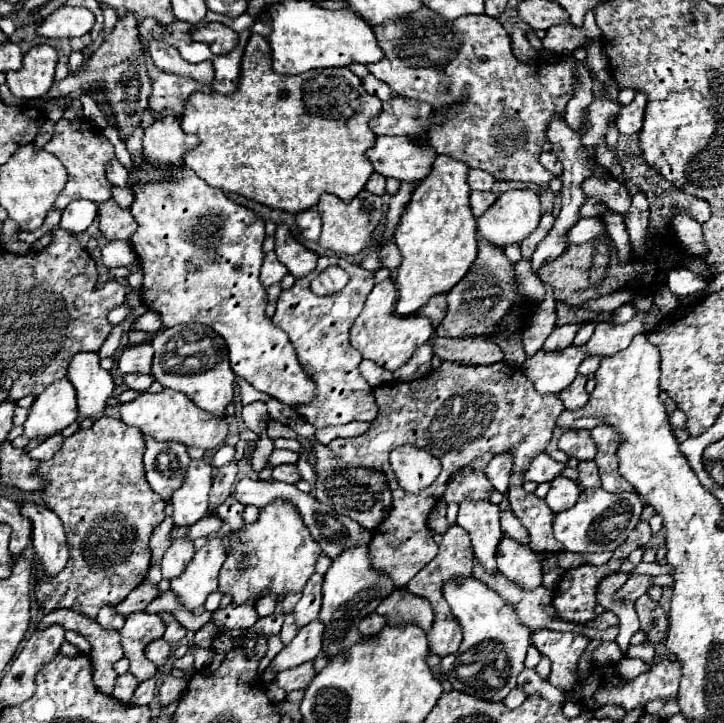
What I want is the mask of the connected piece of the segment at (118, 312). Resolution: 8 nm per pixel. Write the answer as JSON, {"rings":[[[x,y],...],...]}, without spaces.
{"rings":[[[121,303],[119,307],[115,307],[115,309],[109,313],[109,321],[111,321],[111,325],[121,323],[121,321],[123,321],[123,319],[129,315],[129,311],[131,311],[129,303]]]}

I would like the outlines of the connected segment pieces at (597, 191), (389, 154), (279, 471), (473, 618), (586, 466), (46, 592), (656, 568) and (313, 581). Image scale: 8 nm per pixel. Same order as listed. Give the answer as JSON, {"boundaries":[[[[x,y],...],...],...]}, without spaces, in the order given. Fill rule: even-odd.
{"boundaries":[[[[591,177],[589,181],[583,181],[581,187],[583,187],[585,193],[591,193],[595,197],[601,195],[601,199],[605,201],[605,205],[611,211],[615,211],[615,213],[623,215],[623,219],[627,219],[627,213],[631,209],[631,195],[629,195],[629,189],[625,185],[621,185],[617,181],[611,181],[611,183],[603,181],[603,183],[599,183],[599,181],[595,181]]],[[[377,137],[375,145],[367,151],[367,157],[383,177],[421,183],[431,173],[437,153],[431,145],[421,143],[419,147],[409,137]]],[[[275,465],[275,467],[271,467],[271,479],[285,481],[285,483],[295,483],[295,481],[301,479],[301,475],[299,475],[295,465]]],[[[475,577],[449,581],[443,587],[443,595],[463,629],[463,641],[457,653],[441,659],[441,673],[447,675],[447,681],[457,691],[485,701],[503,701],[517,685],[517,675],[523,671],[525,653],[531,645],[531,631],[521,625],[513,609],[509,609],[493,589]]],[[[583,461],[579,463],[577,467],[579,471],[579,487],[581,489],[587,489],[587,487],[601,487],[601,479],[599,479],[599,473],[597,473],[597,465],[593,461]]],[[[99,417],[91,429],[79,429],[75,435],[67,437],[61,451],[39,465],[39,473],[49,479],[49,485],[43,489],[43,499],[61,519],[69,545],[69,561],[59,575],[45,579],[41,577],[41,569],[37,569],[35,597],[43,611],[49,613],[53,609],[67,607],[77,613],[97,617],[97,611],[103,605],[117,605],[139,583],[143,583],[151,559],[149,535],[165,519],[165,501],[151,491],[145,479],[143,451],[145,439],[137,427],[125,425],[121,419]]],[[[639,563],[627,575],[635,577],[635,575],[661,575],[661,573],[671,573],[671,567],[669,565],[659,565],[659,563]]],[[[313,573],[309,577],[309,581],[305,583],[303,595],[293,609],[293,619],[295,619],[297,627],[307,625],[309,621],[317,619],[319,609],[321,609],[321,583],[323,583],[323,577],[317,573]]]]}

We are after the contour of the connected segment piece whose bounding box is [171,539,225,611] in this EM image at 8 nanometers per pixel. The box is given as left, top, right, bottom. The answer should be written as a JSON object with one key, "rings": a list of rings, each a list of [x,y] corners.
{"rings":[[[209,539],[203,549],[195,553],[187,569],[171,583],[171,591],[183,609],[195,611],[205,605],[209,593],[217,589],[217,575],[225,561],[225,547],[221,539]]]}

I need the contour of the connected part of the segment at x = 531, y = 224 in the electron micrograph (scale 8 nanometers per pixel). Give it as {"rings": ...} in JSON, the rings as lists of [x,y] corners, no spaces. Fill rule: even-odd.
{"rings":[[[517,189],[503,193],[491,207],[477,219],[477,237],[489,241],[497,247],[507,247],[511,243],[521,243],[535,227],[539,225],[541,209],[539,209],[539,197],[529,189]]]}

